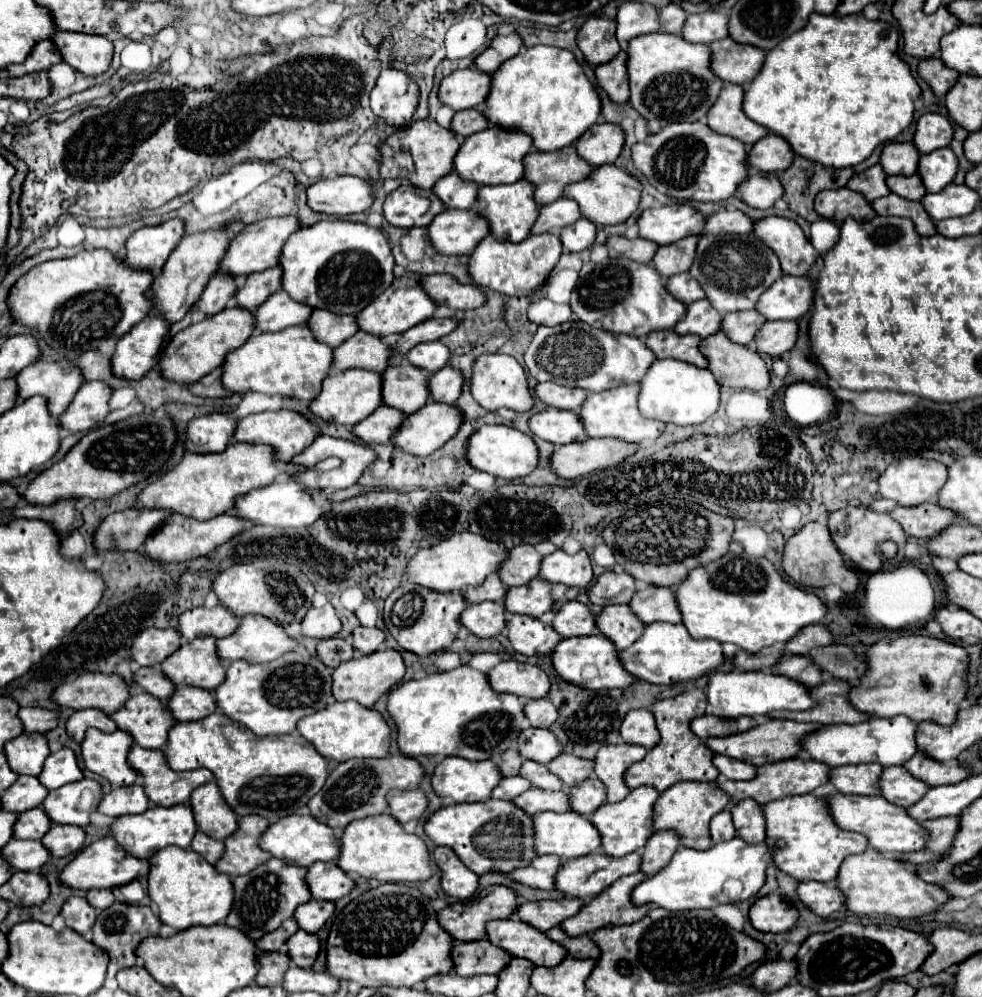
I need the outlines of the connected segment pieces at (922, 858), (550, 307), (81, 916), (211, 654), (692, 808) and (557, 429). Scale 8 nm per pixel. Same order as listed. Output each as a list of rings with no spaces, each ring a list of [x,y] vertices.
[[[946,816],[946,818],[936,818],[936,820],[924,820],[922,826],[924,826],[924,830],[928,830],[928,842],[926,842],[924,850],[918,850],[916,856],[910,854],[912,858],[908,858],[908,854],[904,854],[898,858],[900,862],[916,866],[916,864],[936,860],[944,852],[948,852],[948,848],[952,846],[952,838],[956,836],[956,830],[958,830],[958,818]]]
[[[542,298],[538,302],[534,302],[528,310],[528,318],[538,324],[538,326],[556,326],[560,322],[566,322],[572,318],[572,310],[568,304],[554,304],[548,298]]]
[[[78,896],[68,898],[60,914],[64,916],[66,926],[78,934],[86,934],[96,920],[96,910],[92,910],[92,906],[88,906],[88,902],[84,902],[84,898]]]
[[[198,638],[196,642],[184,642],[168,656],[160,670],[174,684],[196,686],[204,690],[216,690],[224,682],[224,666],[216,662],[216,638]]]
[[[678,782],[664,790],[660,798],[654,802],[654,818],[652,828],[654,832],[662,830],[674,830],[680,836],[680,844],[694,850],[708,850],[712,846],[712,840],[708,838],[708,822],[714,814],[722,812],[724,806],[728,806],[728,798],[716,790],[716,782]]]
[[[548,408],[540,414],[534,414],[528,424],[536,436],[556,446],[562,446],[568,442],[580,442],[588,438],[584,424],[580,420],[580,414],[572,410]]]

